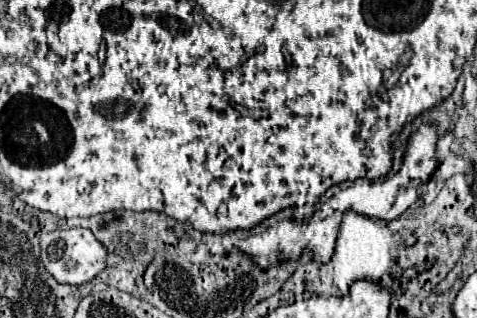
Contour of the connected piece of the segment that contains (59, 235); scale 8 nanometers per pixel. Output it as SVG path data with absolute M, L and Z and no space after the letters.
M71 227L71 229L57 229L51 233L45 233L41 237L41 261L45 269L59 281L69 285L83 285L91 281L97 273L105 269L107 249L103 243L95 239L95 235L89 229Z

